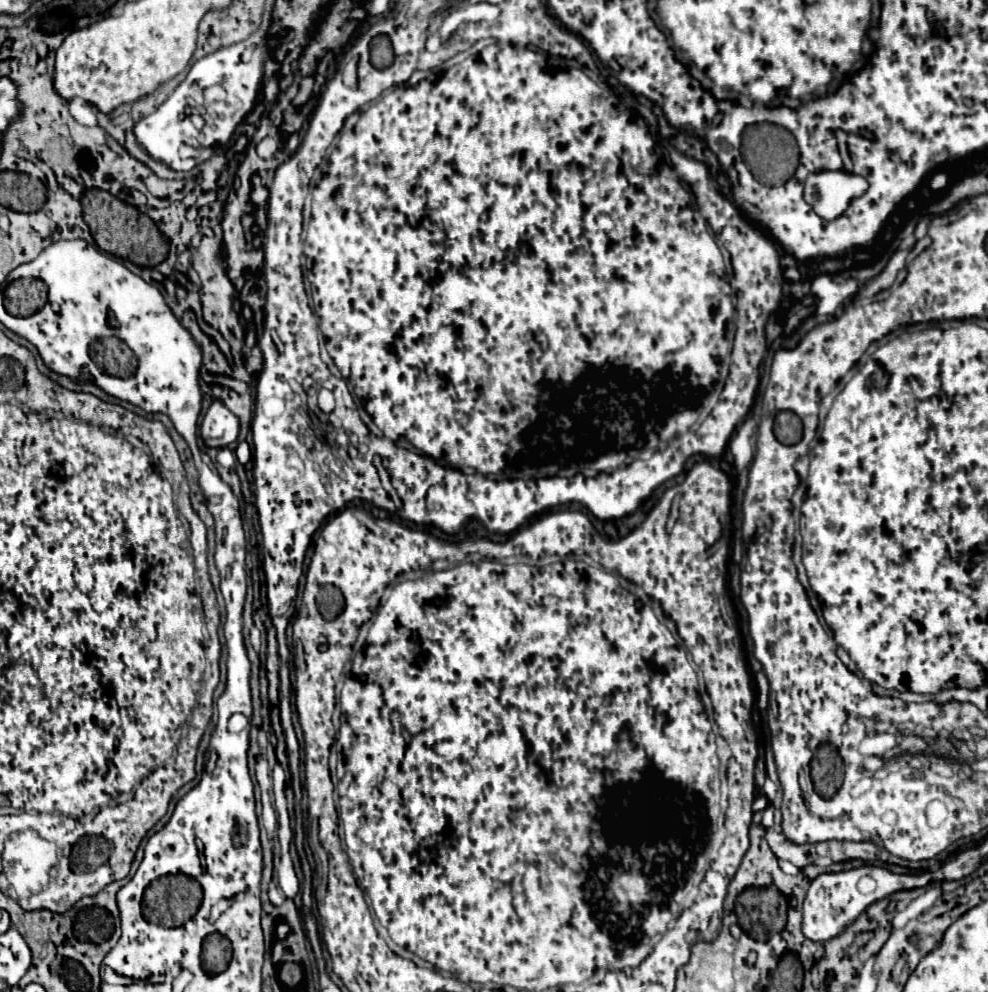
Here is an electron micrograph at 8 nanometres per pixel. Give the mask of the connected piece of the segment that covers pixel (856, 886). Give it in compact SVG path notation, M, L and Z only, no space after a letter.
M861 866L837 874L821 874L811 882L807 898L803 902L803 930L805 938L813 942L825 942L841 936L873 902L883 900L899 890L913 890L931 884L931 872L927 874L893 874L887 868Z

